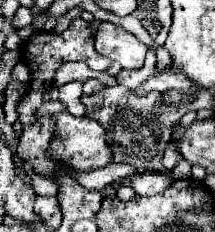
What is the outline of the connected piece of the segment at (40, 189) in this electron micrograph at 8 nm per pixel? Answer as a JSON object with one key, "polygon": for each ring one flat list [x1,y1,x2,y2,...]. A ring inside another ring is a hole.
{"polygon":[[26,164,26,172,28,172,28,178,32,180,32,188,38,196,58,196,58,184,54,180,46,180,46,178,38,176,30,164]]}

